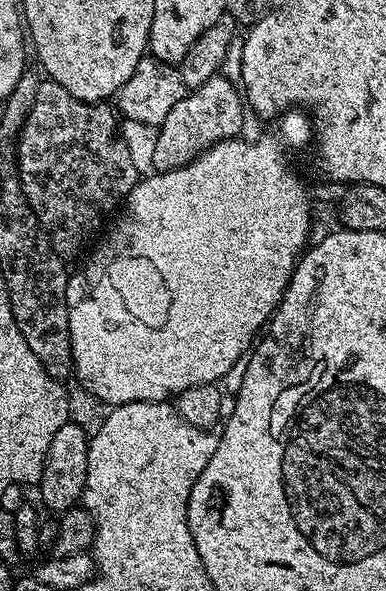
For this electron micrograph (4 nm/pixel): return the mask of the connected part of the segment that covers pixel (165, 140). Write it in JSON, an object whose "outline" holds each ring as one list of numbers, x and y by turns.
{"outline":[[222,75,210,77,201,87,190,90,159,126,153,154,155,169,162,171,187,165,218,141,238,138,243,129,243,109,245,113,245,101,236,82]]}

